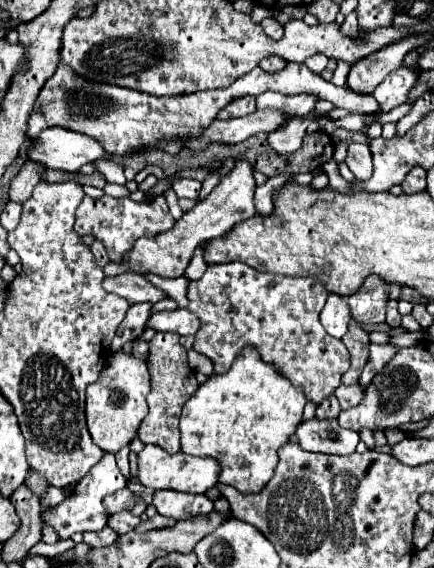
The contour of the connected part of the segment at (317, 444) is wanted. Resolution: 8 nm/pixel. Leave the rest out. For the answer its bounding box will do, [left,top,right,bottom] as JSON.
[297,419,359,455]

